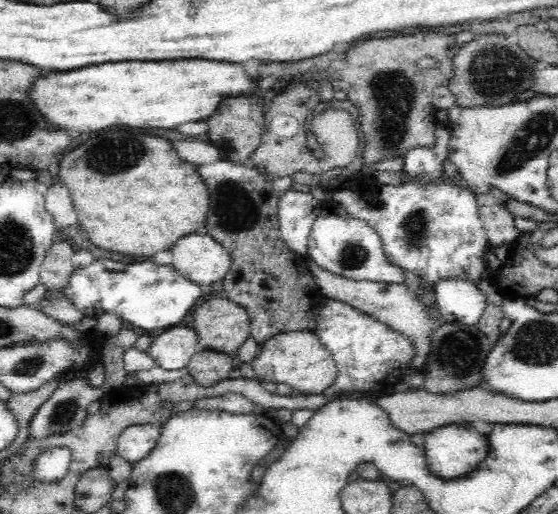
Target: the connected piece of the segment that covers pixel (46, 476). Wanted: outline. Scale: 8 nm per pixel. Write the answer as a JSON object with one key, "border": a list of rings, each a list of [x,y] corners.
{"border":[[[49,448],[39,456],[32,466],[29,478],[31,481],[51,483],[67,475],[72,460],[72,453],[67,448]]]}

